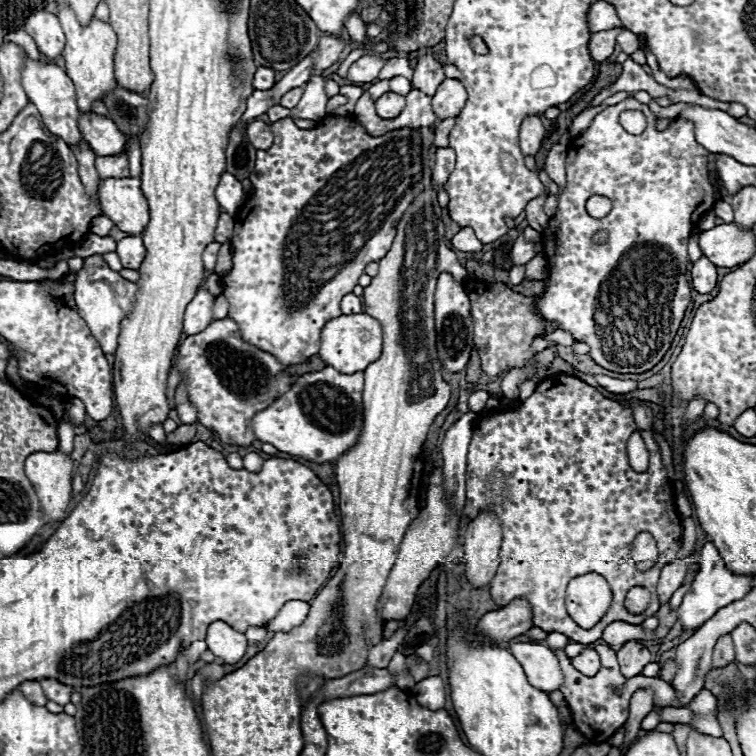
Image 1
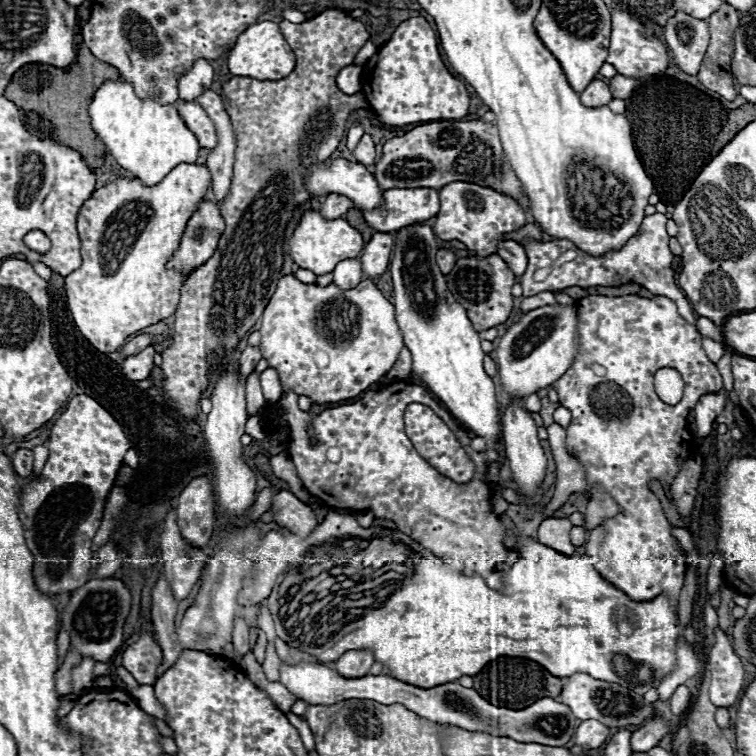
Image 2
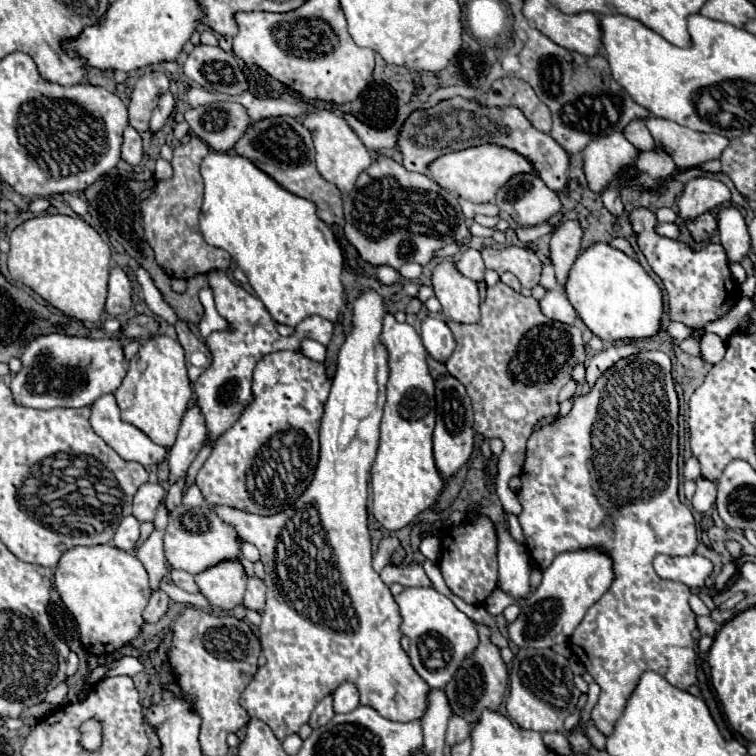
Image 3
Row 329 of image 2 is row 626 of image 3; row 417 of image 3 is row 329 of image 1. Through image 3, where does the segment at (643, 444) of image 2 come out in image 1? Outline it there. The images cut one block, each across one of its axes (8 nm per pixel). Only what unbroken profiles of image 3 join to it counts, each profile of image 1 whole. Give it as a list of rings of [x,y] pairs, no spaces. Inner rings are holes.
[[[626,98],[624,102],[616,104],[616,106],[610,106],[606,108],[604,112],[596,114],[588,126],[588,130],[580,136],[576,136],[572,142],[570,142],[570,152],[568,152],[568,158],[566,158],[566,178],[568,178],[568,184],[566,184],[566,190],[558,196],[558,210],[556,214],[550,218],[548,222],[548,228],[542,232],[542,240],[544,240],[544,252],[548,254],[548,262],[550,262],[550,284],[546,286],[544,294],[538,298],[538,310],[542,314],[544,320],[548,322],[556,322],[558,328],[562,330],[568,330],[576,342],[586,342],[590,344],[590,356],[596,364],[600,364],[602,368],[606,370],[612,370],[612,372],[620,372],[620,374],[640,374],[640,372],[646,372],[650,370],[652,366],[656,366],[662,356],[668,352],[674,336],[676,336],[676,330],[680,328],[680,322],[682,322],[682,316],[686,312],[686,306],[690,302],[690,286],[688,286],[688,280],[686,280],[686,264],[688,264],[688,254],[686,254],[686,244],[688,244],[688,238],[692,234],[692,230],[696,228],[696,222],[708,212],[712,210],[714,206],[714,186],[710,184],[710,174],[708,174],[708,154],[706,148],[702,148],[696,138],[694,138],[694,124],[690,124],[688,120],[682,120],[680,116],[678,118],[672,118],[668,128],[658,132],[656,130],[656,116],[648,110],[646,104],[640,104],[638,100],[634,98]],[[622,110],[640,110],[644,112],[646,120],[648,120],[648,126],[642,134],[638,136],[632,136],[628,134],[620,122],[618,122],[618,116]],[[590,196],[606,196],[612,200],[612,210],[606,218],[592,218],[588,212],[586,212],[586,200]],[[598,230],[606,230],[608,232],[608,242],[602,244],[602,246],[596,246],[592,244],[592,234],[598,232]]]

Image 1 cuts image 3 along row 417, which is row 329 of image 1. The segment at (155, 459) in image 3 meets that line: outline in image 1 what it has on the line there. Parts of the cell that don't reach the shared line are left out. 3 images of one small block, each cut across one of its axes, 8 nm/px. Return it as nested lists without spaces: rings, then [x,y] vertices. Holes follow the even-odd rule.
[[[100,254],[84,258],[84,266],[76,272],[74,300],[78,306],[78,314],[86,320],[88,328],[92,330],[92,336],[100,342],[100,346],[106,354],[116,352],[120,322],[132,310],[136,290],[138,290],[138,286],[134,282],[124,280],[118,272],[110,270],[110,266],[104,262],[104,258]]]

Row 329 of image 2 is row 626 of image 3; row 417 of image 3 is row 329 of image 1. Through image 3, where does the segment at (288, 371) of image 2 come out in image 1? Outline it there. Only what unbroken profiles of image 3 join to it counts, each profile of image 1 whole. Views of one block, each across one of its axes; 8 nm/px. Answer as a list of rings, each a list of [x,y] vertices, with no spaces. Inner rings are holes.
[[[360,312],[350,316],[338,316],[326,322],[322,328],[322,346],[318,356],[332,368],[336,368],[342,374],[354,374],[364,370],[370,362],[378,360],[382,352],[382,326],[372,316]]]

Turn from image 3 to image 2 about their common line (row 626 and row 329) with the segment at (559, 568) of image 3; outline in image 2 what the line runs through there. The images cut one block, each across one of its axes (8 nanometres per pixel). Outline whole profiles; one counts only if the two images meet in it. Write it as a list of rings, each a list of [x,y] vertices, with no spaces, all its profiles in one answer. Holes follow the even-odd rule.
[[[556,304],[526,312],[516,324],[508,328],[508,332],[500,338],[500,344],[496,348],[496,364],[498,374],[502,366],[502,386],[510,400],[526,398],[542,388],[552,386],[570,368],[578,354],[576,324],[576,306]]]

